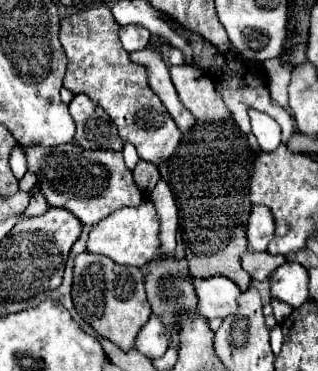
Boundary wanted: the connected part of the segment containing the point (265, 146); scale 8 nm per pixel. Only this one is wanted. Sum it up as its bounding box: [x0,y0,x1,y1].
[251,110,281,152]

